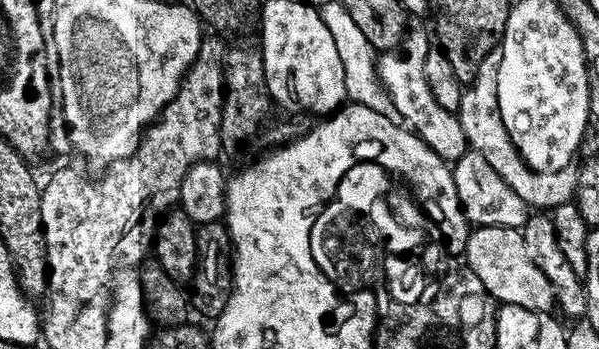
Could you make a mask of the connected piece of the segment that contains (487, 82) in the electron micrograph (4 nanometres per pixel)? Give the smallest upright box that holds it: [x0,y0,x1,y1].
[456,53,578,210]

